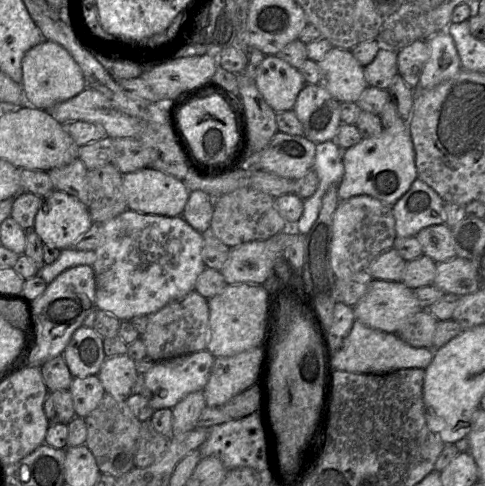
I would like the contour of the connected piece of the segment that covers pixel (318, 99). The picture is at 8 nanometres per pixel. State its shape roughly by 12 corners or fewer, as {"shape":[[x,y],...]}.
{"shape":[[306,84],[293,111],[314,143],[335,140],[340,102]]}

